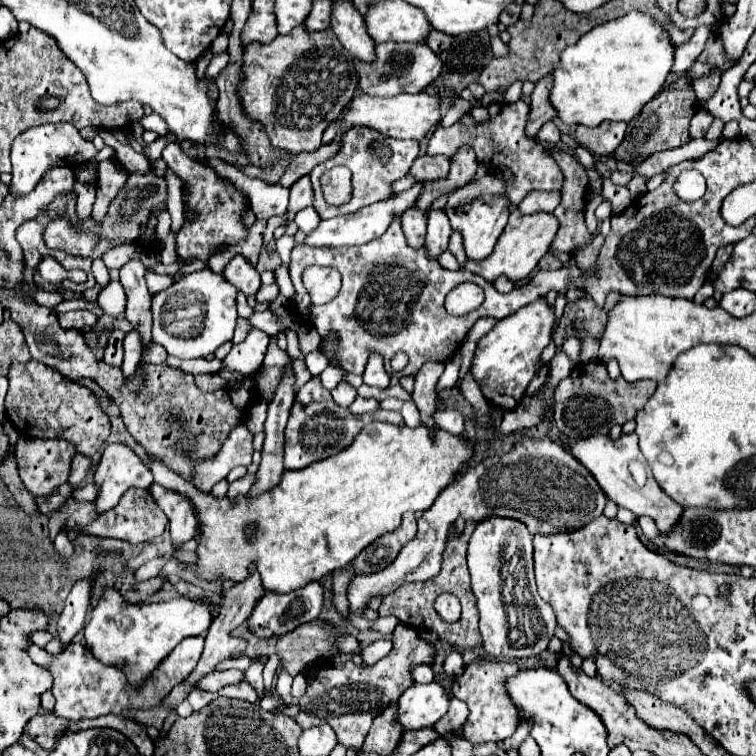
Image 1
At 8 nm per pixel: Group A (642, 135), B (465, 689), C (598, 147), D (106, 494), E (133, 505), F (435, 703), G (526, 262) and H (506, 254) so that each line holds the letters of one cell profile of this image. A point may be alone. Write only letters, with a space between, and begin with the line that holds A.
A
B
C
D
E
F
G H

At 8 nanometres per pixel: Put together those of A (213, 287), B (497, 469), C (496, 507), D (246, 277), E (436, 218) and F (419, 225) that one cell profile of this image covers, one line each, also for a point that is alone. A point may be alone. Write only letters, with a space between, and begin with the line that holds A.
A
B C
D
E
F

